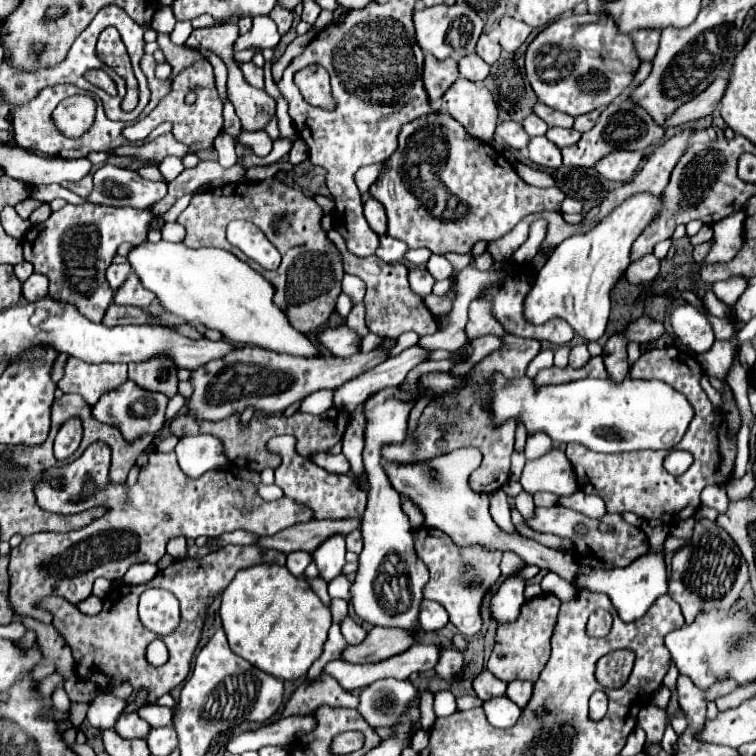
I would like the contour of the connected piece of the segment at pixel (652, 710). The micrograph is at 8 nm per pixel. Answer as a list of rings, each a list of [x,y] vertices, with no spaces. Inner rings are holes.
[[[645,705],[639,711],[637,725],[647,733],[647,741],[661,741],[663,731],[665,731],[665,711],[655,707],[655,705]]]

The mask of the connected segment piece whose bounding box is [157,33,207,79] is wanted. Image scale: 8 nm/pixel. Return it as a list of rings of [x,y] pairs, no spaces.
[[[161,33],[157,37],[157,43],[161,47],[161,51],[165,53],[167,57],[167,63],[173,67],[173,73],[171,73],[171,79],[181,73],[183,69],[195,65],[198,61],[207,61],[199,51],[195,49],[187,49],[187,47],[181,47],[181,45],[175,45],[167,33]]]

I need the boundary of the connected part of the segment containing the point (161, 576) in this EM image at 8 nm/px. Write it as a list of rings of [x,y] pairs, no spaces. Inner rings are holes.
[[[227,545],[215,553],[209,553],[205,557],[185,557],[173,561],[167,569],[159,571],[149,583],[145,585],[119,585],[103,599],[103,609],[99,615],[89,617],[81,613],[75,605],[71,605],[63,597],[45,599],[41,607],[49,607],[49,613],[53,615],[53,627],[63,635],[65,643],[69,643],[73,659],[75,659],[75,673],[81,681],[93,683],[99,691],[109,691],[117,685],[129,683],[133,687],[133,693],[125,699],[125,703],[131,707],[137,701],[137,695],[141,689],[147,689],[147,703],[155,705],[157,699],[165,693],[169,693],[173,687],[181,685],[185,677],[189,675],[193,653],[201,641],[205,617],[209,605],[223,593],[227,583],[235,577],[235,573],[243,567],[251,567],[257,563],[277,563],[285,565],[285,555],[281,551],[273,549],[261,549],[257,545]],[[149,587],[163,587],[171,591],[179,603],[181,603],[181,623],[175,633],[163,637],[169,659],[161,667],[153,667],[145,651],[151,641],[157,639],[157,633],[143,627],[143,623],[137,619],[137,599],[139,595]]]

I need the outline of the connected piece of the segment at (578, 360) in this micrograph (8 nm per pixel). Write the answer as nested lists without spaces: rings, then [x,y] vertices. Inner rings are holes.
[[[581,343],[581,345],[575,345],[571,349],[571,355],[569,355],[569,367],[583,367],[587,361],[589,361],[589,351],[587,351],[587,345]]]

